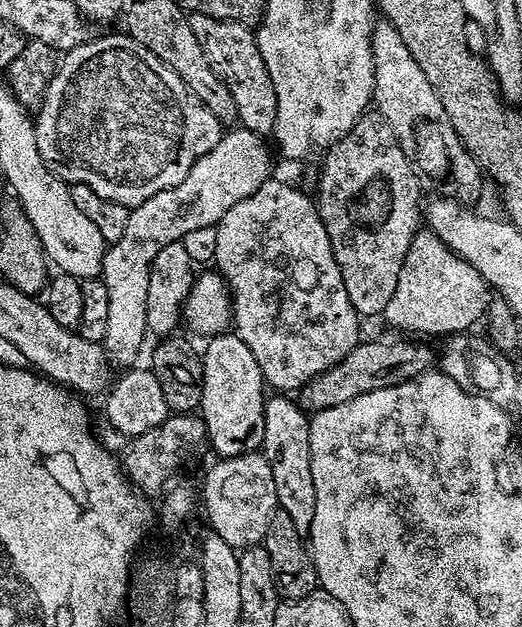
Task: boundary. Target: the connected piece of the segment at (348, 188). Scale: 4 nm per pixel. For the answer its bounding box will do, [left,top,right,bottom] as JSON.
[315,111,423,318]

